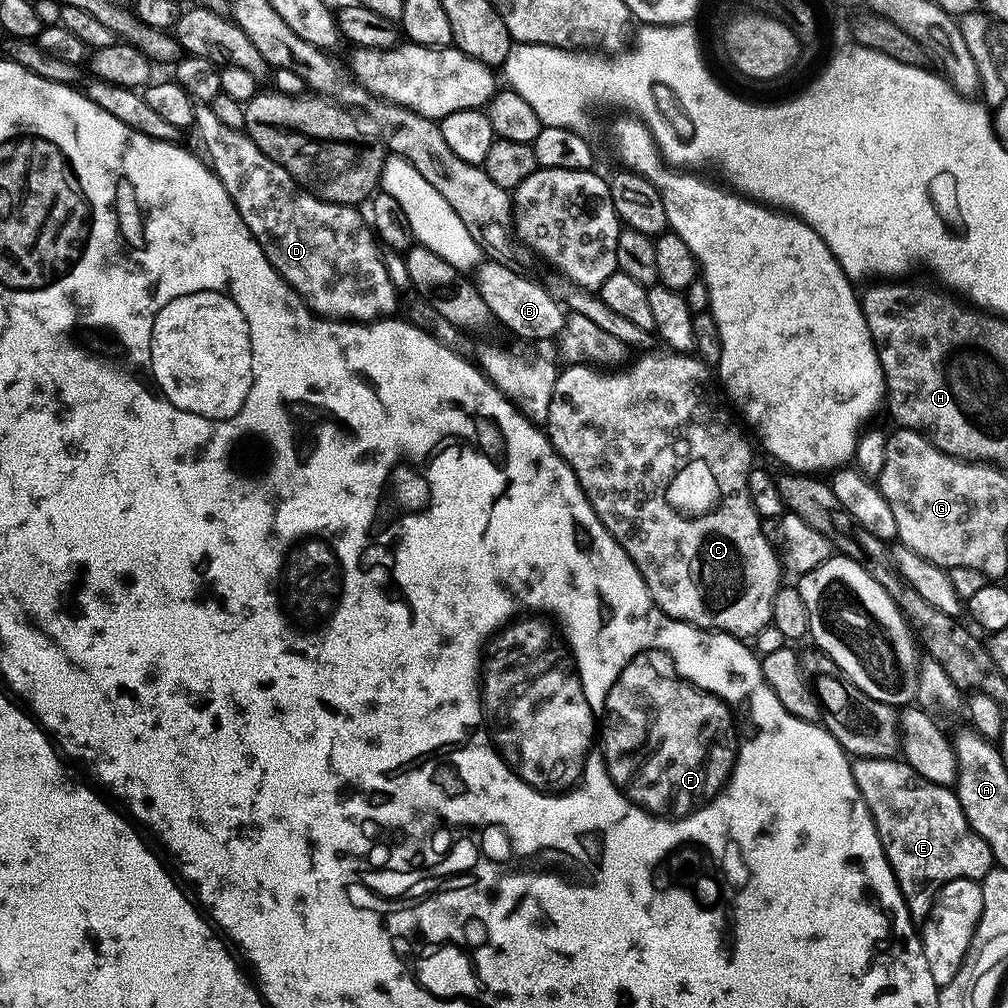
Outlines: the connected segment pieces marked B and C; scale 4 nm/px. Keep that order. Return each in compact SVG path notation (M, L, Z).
M484 262L475 269L474 283L493 317L497 321L501 320L514 335L524 340L550 341L559 336L566 319L565 309L549 289L547 292L538 281L531 280L528 274L516 272L505 264Z
M644 354L632 364L632 368L623 370L601 370L596 366L569 364L557 375L554 382L554 394L550 397L550 414L546 425L546 435L554 446L554 450L567 462L570 470L574 470L574 478L578 478L578 486L586 494L594 514L606 526L606 530L630 554L630 562L638 566L642 578L652 595L653 602L667 616L681 620L695 628L707 628L709 632L725 632L741 638L755 638L758 630L762 630L772 622L772 607L776 592L782 586L780 572L782 561L774 547L773 541L762 534L760 516L752 504L748 494L748 473L754 467L752 448L746 437L740 433L738 425L732 421L733 413L723 408L711 396L714 372L703 360L692 354Z

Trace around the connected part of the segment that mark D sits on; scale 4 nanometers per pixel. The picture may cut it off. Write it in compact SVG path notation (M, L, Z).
M200 104L196 109L195 131L200 131L200 140L208 151L207 163L226 186L226 194L234 202L242 222L254 234L262 246L266 258L278 270L285 282L304 299L304 303L321 318L371 322L393 315L398 291L391 284L390 274L384 264L381 245L370 227L369 221L355 207L347 204L331 204L305 192L295 178L278 162L274 162L248 137L247 132L230 130L214 114L211 104Z

